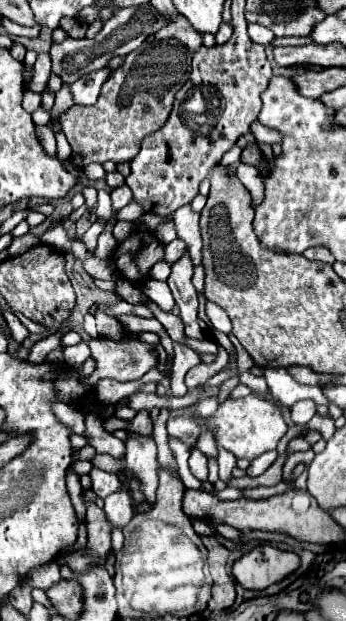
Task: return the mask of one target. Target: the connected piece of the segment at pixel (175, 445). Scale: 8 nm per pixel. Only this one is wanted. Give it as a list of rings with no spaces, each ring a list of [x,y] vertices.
[[[169,437],[169,447],[174,452],[178,465],[178,473],[183,480],[183,472],[188,466],[188,459],[190,456],[190,449],[181,441]]]

